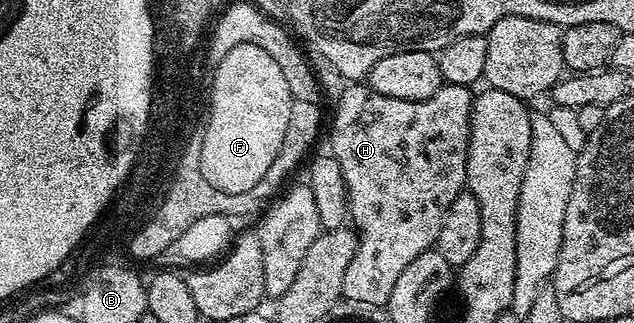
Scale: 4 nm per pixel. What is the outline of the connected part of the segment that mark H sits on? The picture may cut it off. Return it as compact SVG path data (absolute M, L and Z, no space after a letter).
M351 82L344 87L343 93L334 105L334 108L336 107L335 117L332 120L330 117L329 120L329 128L331 124L331 148L329 148L329 152L341 166L341 174L347 187L348 209L363 208L363 213L359 216L359 224L357 223L359 245L353 254L353 260L349 262L349 270L345 270L342 299L353 302L369 302L380 306L386 305L389 294L393 294L393 285L397 283L401 270L405 270L405 266L409 266L409 262L413 262L413 258L417 258L417 254L430 252L435 248L435 239L441 230L445 210L449 210L453 198L457 198L459 193L464 191L467 183L467 138L471 129L472 99L472 89L465 84L443 83L433 95L424 100L406 100L405 98L391 98L389 94L377 94L377 90L373 90L363 82Z

